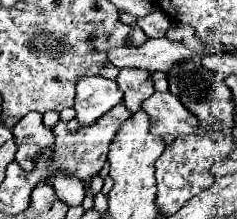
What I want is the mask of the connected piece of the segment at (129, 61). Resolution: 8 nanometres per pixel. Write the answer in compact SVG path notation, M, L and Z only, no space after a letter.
M148 39L140 47L116 47L108 51L108 59L118 69L132 67L144 71L168 71L180 59L198 59L182 43L170 39Z

